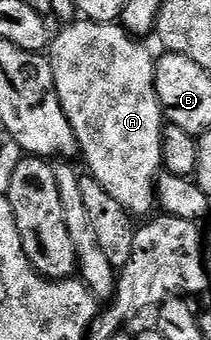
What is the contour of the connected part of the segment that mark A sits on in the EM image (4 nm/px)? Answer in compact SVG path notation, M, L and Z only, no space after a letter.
M76 20L71 24L63 27L64 31L60 35L53 37L50 42L50 61L52 63L52 71L54 72L54 82L56 91L60 96L66 116L70 120L70 124L74 128L74 134L80 145L80 154L84 162L88 165L87 173L94 180L98 180L98 184L102 184L102 188L106 188L106 192L110 192L110 196L114 196L114 200L118 200L118 204L122 204L122 208L126 208L129 214L139 216L139 214L151 215L157 209L156 201L156 184L162 173L164 164L164 156L162 154L162 146L164 144L164 127L166 119L164 109L158 100L158 88L156 87L156 58L154 54L144 47L145 43L141 39L131 35L124 29L123 25L113 24L110 22L89 22L87 20Z

